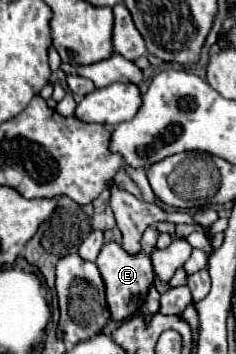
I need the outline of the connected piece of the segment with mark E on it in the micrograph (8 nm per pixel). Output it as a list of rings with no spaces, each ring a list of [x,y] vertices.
[[[109,241],[101,247],[101,253],[99,253],[95,263],[97,263],[99,271],[103,273],[103,281],[107,285],[107,303],[111,309],[111,321],[129,319],[135,313],[135,309],[143,303],[143,297],[145,297],[149,285],[153,283],[151,257],[145,251],[131,255],[123,249],[121,243]]]

